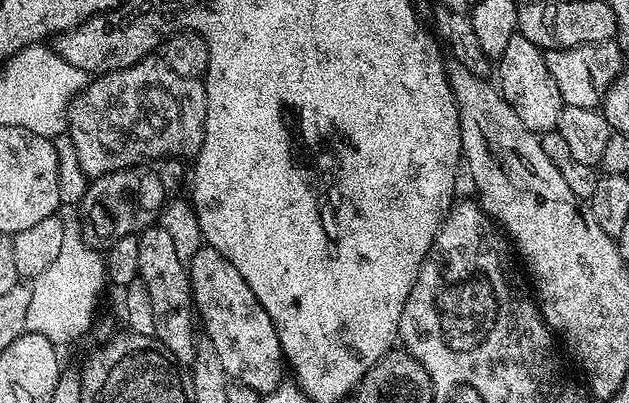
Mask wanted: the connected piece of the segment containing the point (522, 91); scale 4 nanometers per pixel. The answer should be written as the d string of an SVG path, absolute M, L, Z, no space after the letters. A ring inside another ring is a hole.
M514 35L503 55L496 62L495 73L501 76L499 88L505 97L505 102L519 115L523 127L527 131L538 135L554 132L557 128L559 115L563 108L563 102L559 95L559 87L555 87L555 79L551 79L551 71L547 71L545 53L535 43L523 39L520 35Z

